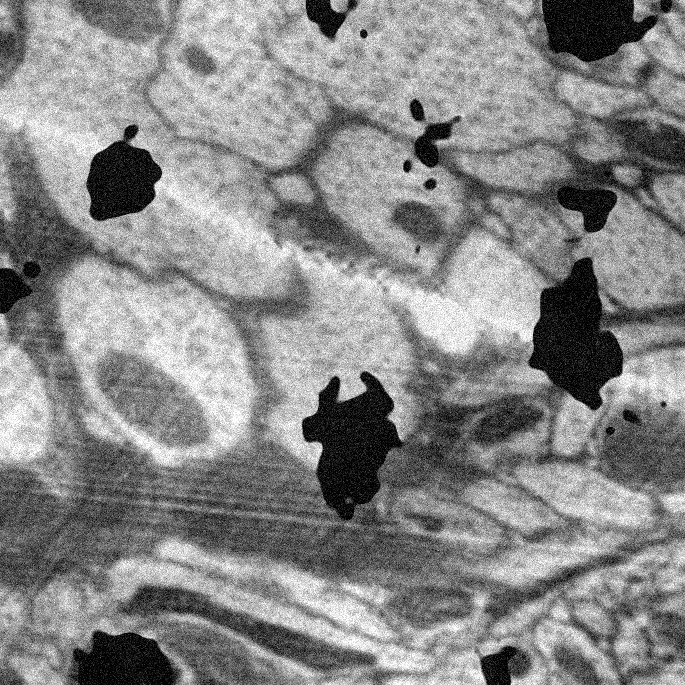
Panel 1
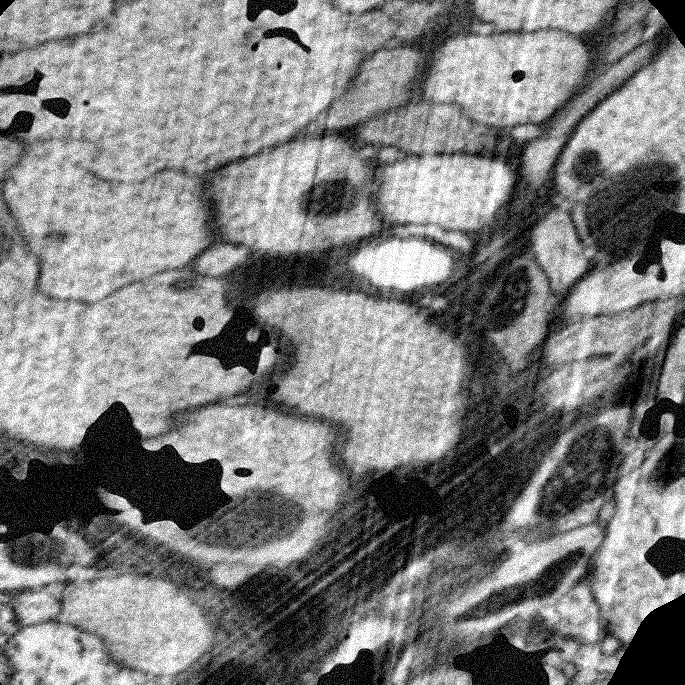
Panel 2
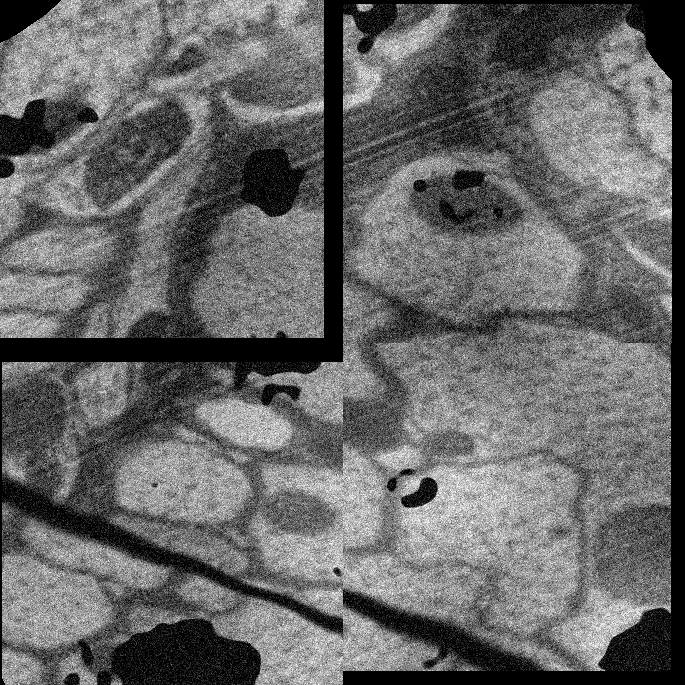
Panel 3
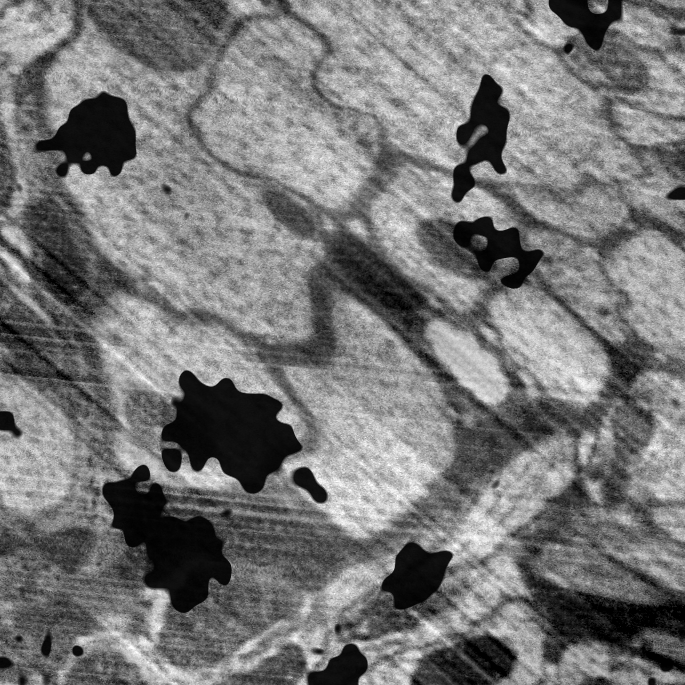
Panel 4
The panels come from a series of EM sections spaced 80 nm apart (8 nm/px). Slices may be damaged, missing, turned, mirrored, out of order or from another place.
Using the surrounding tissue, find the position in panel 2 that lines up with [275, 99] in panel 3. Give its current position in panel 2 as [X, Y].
[459, 564]

